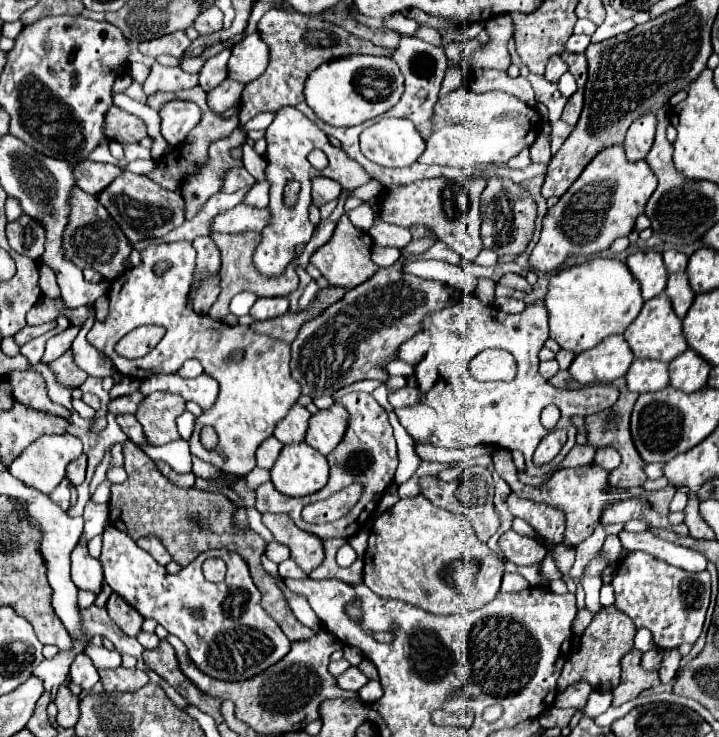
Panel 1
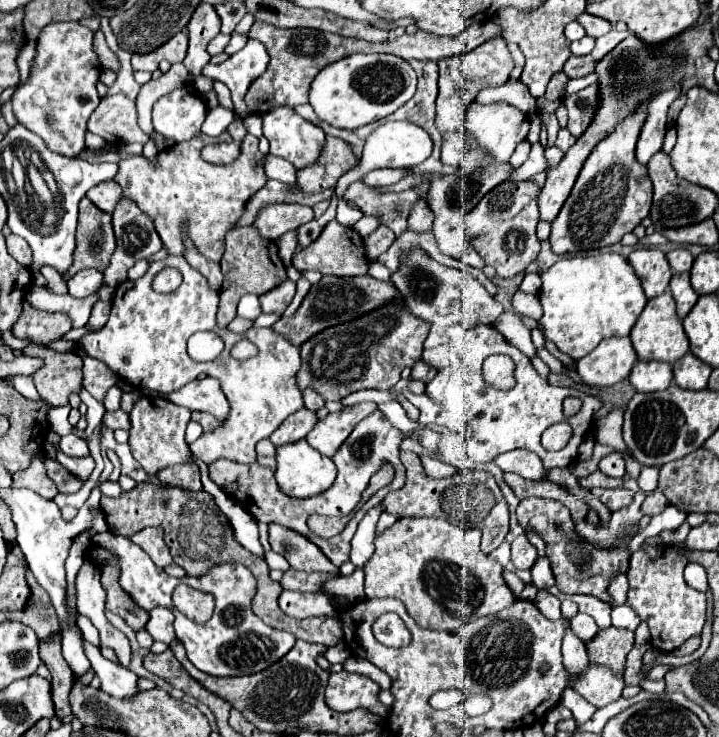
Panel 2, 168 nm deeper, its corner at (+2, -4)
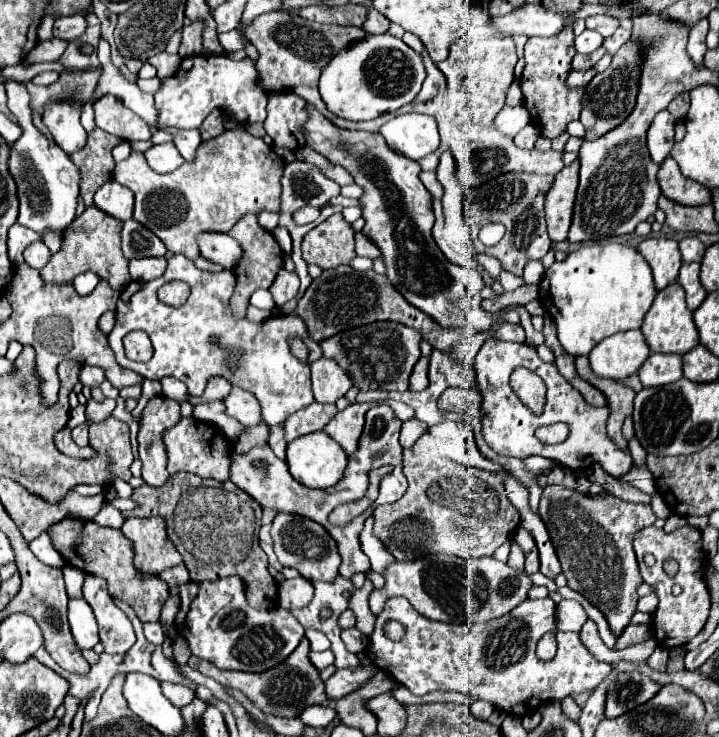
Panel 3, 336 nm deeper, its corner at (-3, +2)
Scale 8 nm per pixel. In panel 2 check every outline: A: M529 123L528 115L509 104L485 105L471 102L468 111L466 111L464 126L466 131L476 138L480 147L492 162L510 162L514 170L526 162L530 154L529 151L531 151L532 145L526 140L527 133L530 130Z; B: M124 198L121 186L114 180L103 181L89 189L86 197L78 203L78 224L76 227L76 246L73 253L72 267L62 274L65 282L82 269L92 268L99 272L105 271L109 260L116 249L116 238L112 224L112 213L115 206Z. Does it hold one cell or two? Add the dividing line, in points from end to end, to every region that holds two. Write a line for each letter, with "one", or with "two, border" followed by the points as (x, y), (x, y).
A: two, border (525, 140), (521, 140), (516, 145), (509, 157), (510, 161)
B: two, border (86, 195), (98, 208), (111, 214)

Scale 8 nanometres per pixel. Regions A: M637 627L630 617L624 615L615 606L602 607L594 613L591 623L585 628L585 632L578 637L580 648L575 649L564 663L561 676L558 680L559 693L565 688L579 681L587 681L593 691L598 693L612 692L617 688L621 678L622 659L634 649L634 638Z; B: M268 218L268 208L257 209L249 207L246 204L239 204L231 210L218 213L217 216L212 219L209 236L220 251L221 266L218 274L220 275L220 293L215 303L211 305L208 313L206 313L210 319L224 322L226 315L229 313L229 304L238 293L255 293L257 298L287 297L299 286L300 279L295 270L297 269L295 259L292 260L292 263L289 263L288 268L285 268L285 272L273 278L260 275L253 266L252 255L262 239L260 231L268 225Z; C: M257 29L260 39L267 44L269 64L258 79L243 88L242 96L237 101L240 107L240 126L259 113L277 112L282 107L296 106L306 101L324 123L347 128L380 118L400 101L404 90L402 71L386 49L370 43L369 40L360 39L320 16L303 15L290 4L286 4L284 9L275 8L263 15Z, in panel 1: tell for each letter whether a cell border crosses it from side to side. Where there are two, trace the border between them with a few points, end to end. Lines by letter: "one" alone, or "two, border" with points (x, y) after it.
A: one
B: two, border (259, 232), (257, 230), (242, 230), (232, 233), (210, 233)
C: two, border (388, 54), (358, 53), (340, 56), (323, 62), (304, 81), (302, 91), (304, 100)

